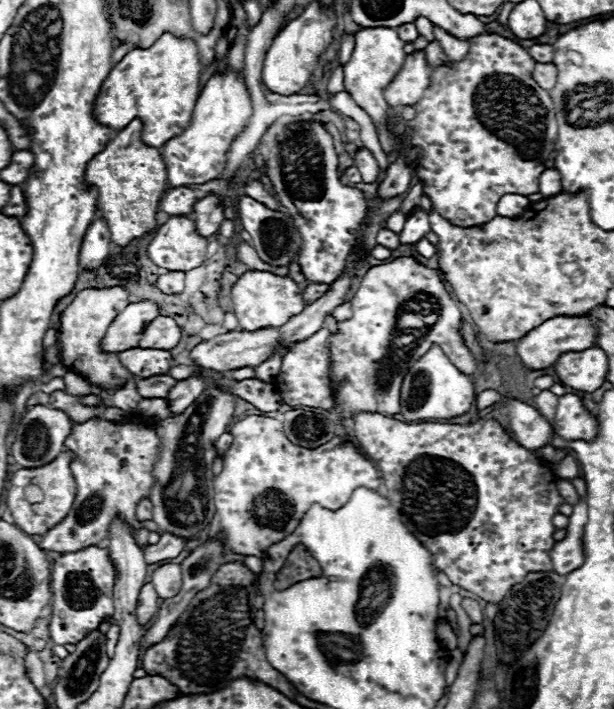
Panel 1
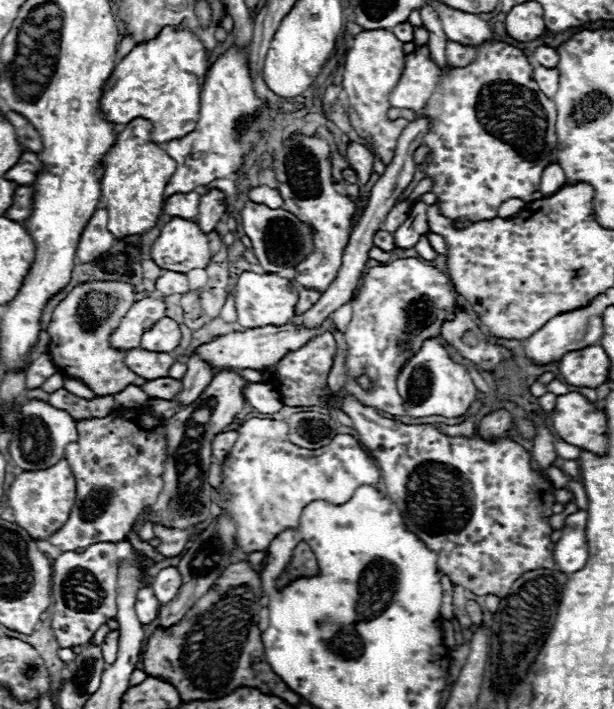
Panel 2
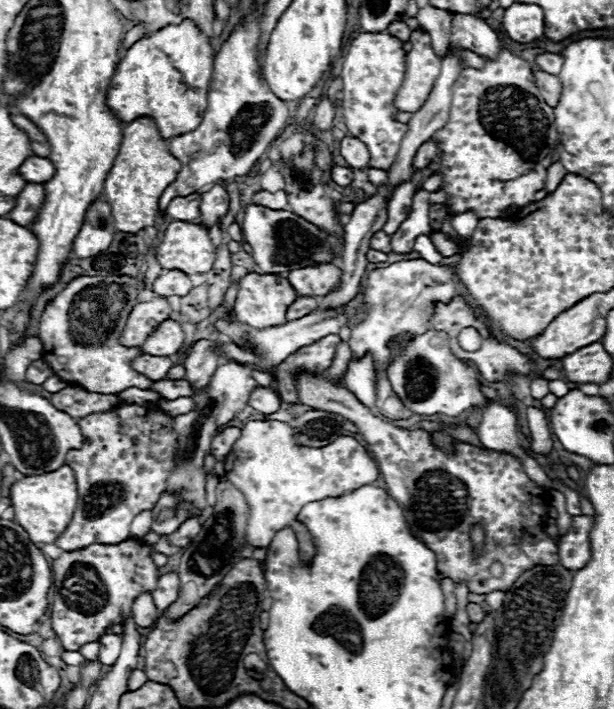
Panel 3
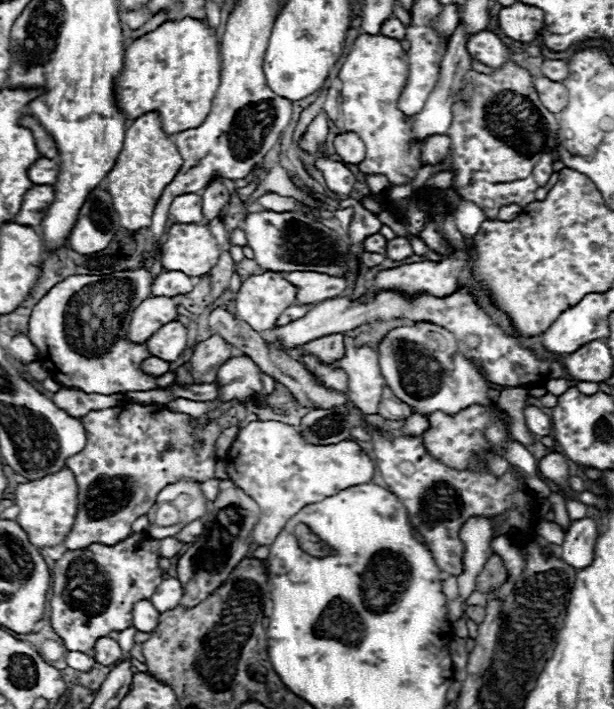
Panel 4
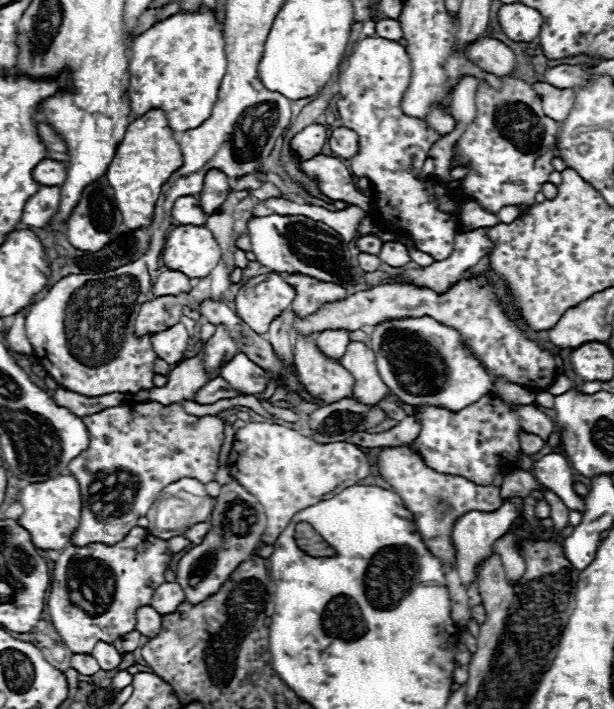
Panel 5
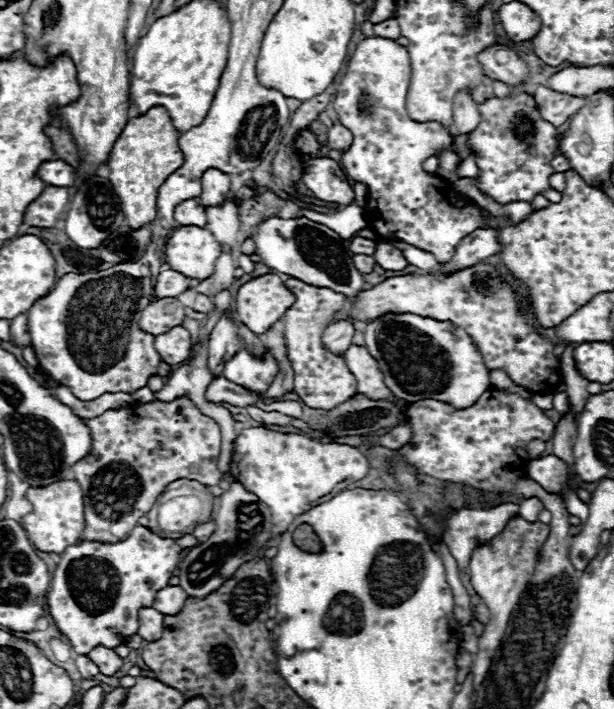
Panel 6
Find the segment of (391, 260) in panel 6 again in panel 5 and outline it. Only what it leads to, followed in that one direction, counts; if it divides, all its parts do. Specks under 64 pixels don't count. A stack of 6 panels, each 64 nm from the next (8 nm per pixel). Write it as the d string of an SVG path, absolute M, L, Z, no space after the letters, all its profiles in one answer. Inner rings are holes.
M386 242L386 244L382 244L382 250L380 250L378 258L380 258L384 264L394 266L394 268L406 266L406 264L410 262L410 256L408 256L404 244L400 244L400 242Z

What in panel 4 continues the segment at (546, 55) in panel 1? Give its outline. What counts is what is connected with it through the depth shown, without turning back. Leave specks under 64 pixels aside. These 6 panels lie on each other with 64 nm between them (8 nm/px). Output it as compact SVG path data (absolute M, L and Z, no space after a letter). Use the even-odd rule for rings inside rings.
M548 60L542 64L542 74L552 82L564 82L570 74L568 64L564 60Z

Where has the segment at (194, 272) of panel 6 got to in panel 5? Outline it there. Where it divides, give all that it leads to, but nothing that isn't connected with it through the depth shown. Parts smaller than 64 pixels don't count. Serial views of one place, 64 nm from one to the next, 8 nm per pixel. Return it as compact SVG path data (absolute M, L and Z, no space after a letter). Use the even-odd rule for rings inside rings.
M176 226L166 240L164 252L162 252L162 262L168 268L176 268L178 272L184 272L188 278L204 278L212 272L212 268L218 264L220 260L220 246L214 240L212 232L204 226L204 228L196 228L196 226Z

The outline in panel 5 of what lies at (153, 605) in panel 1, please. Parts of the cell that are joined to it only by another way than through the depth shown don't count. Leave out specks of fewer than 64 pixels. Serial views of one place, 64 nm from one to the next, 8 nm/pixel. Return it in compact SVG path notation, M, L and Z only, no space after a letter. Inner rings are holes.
M144 606L136 610L136 630L146 638L154 638L160 632L162 614L158 614L152 606Z

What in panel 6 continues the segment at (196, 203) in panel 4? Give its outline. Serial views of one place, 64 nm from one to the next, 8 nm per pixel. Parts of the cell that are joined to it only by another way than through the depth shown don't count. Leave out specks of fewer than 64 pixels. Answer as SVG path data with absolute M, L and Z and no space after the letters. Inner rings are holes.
M194 198L186 200L184 204L176 206L174 220L178 222L178 226L198 226L198 228L204 228L206 226L204 206L200 206L200 202L194 200Z

